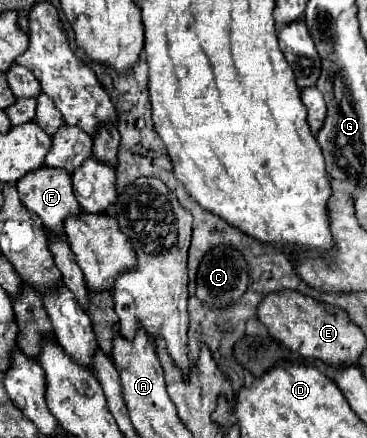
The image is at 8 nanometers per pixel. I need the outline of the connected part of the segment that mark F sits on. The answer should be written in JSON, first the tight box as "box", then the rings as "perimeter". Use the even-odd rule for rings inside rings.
{"box":[16,166,80,234],"perimeter":[[[44,166],[44,168],[40,168],[40,172],[32,172],[32,176],[24,176],[24,180],[20,180],[20,184],[16,184],[16,188],[20,192],[22,204],[40,216],[40,220],[48,232],[62,234],[64,218],[80,212],[80,204],[74,198],[72,178],[68,172],[60,172],[60,168]]]}

